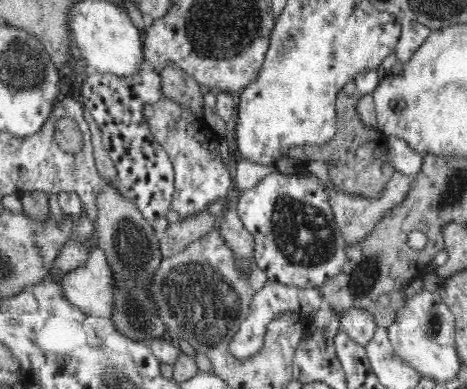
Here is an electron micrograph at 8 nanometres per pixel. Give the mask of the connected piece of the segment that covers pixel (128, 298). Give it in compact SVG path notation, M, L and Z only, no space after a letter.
M103 177L101 180L104 181L104 186L98 189L96 195L98 215L94 224L97 245L104 250L106 264L113 277L115 305L110 319L119 333L125 334L132 341L149 344L150 339L169 339L172 334L159 317L158 304L150 294L154 275L158 273L164 259L159 235L168 230L169 221L165 216L149 222L131 203L130 198L125 196L121 186Z

